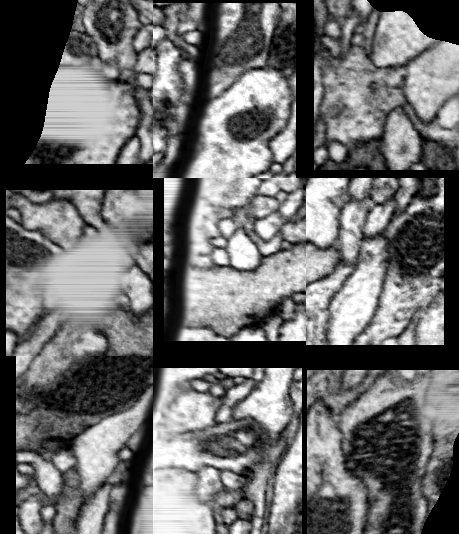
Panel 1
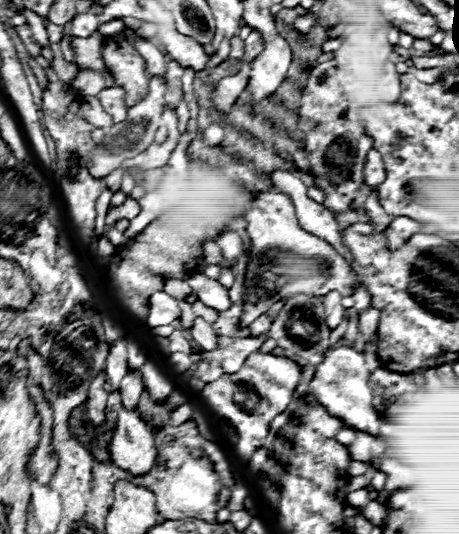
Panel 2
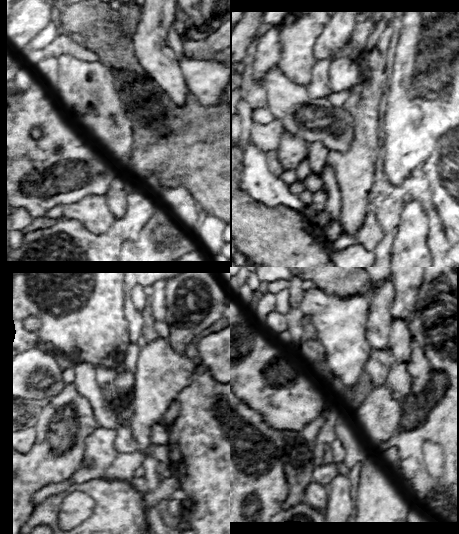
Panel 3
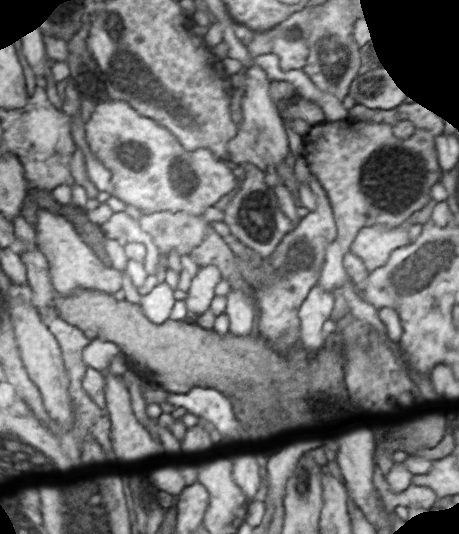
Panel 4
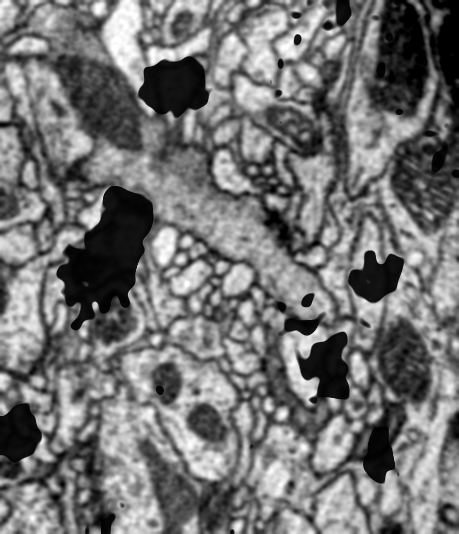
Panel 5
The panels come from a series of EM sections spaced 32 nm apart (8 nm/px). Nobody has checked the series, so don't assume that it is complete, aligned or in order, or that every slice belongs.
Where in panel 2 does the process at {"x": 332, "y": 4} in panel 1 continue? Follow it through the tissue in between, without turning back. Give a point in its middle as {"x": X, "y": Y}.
{"x": 254, "y": 533}

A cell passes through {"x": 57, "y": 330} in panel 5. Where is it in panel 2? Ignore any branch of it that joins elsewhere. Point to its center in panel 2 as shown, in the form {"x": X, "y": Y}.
{"x": 361, "y": 297}

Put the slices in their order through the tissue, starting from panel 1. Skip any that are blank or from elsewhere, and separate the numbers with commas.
1, 5, 4, 3, 2

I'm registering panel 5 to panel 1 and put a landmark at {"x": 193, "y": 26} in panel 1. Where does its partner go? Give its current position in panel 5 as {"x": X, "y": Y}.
{"x": 74, "y": 474}

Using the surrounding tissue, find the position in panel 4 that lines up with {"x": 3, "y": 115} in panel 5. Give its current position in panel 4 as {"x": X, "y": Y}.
{"x": 440, "y": 372}

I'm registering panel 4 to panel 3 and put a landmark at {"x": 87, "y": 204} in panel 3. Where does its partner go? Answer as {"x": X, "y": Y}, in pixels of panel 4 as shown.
{"x": 385, "y": 252}

